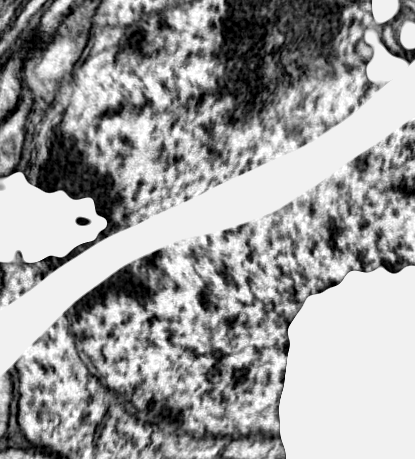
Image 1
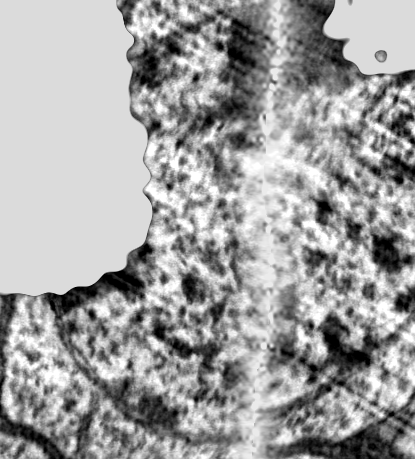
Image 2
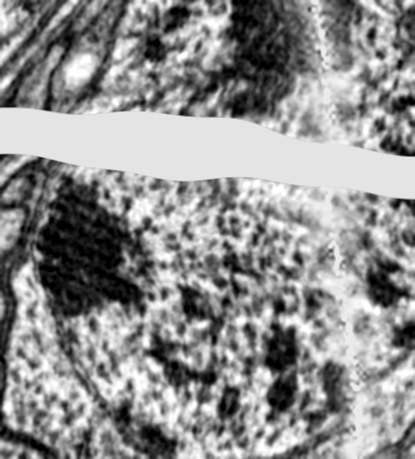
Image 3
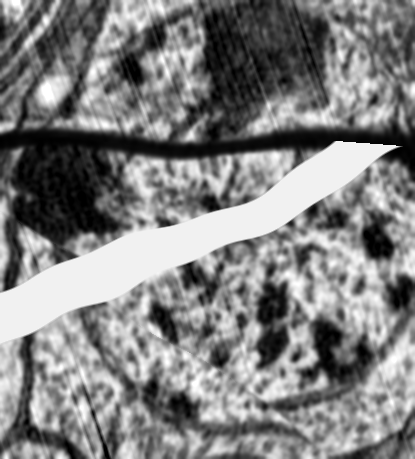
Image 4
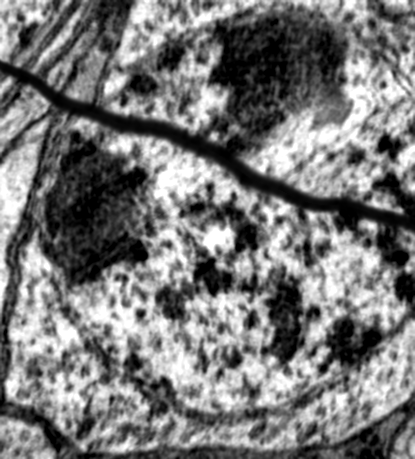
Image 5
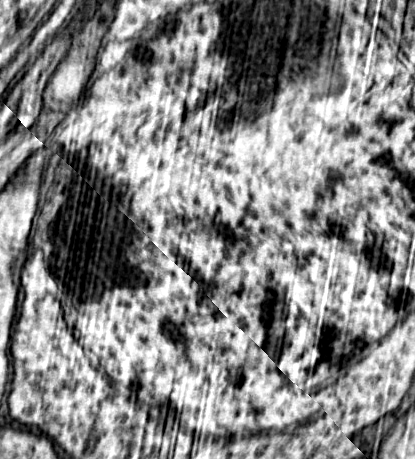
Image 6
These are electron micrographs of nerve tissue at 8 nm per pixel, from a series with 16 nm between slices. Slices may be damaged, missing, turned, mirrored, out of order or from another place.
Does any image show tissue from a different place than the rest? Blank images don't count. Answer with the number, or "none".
none

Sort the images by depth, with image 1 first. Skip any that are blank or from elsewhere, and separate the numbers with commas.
1, 2, 3, 4, 6, 5

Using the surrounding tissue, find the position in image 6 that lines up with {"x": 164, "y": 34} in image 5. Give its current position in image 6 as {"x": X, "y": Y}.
{"x": 162, "y": 5}

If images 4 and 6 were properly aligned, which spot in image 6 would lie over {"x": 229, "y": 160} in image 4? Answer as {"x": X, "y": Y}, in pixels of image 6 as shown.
{"x": 245, "y": 190}

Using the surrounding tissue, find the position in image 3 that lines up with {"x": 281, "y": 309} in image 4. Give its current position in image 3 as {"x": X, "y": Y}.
{"x": 290, "y": 356}

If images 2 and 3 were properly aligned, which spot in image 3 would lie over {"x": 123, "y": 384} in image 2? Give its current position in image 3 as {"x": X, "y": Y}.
{"x": 122, "y": 407}

